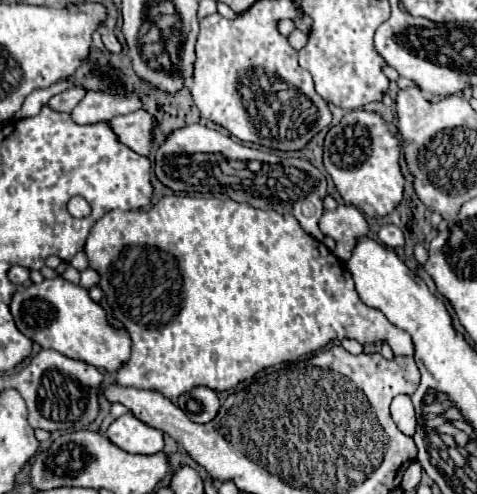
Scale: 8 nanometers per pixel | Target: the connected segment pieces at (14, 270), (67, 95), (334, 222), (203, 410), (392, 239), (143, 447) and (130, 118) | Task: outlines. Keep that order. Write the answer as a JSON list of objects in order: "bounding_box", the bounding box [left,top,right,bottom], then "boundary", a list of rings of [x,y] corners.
[{"bounding_box":[7,266,29,286],"boundary":[[[11,266],[11,270],[7,272],[9,280],[15,284],[15,286],[21,286],[21,284],[27,284],[29,282],[29,270],[23,268],[23,266]]]},{"bounding_box":[47,88,85,112],"boundary":[[[69,88],[69,90],[61,92],[61,94],[55,94],[47,104],[55,112],[71,112],[83,96],[85,96],[83,88]]]},{"bounding_box":[319,204,367,262],"boundary":[[[339,204],[335,210],[325,210],[319,220],[319,230],[337,242],[335,256],[343,262],[349,260],[351,248],[357,238],[367,236],[367,222],[355,206]]]},{"bounding_box":[177,386,221,424],"boundary":[[[199,386],[199,388],[193,388],[191,392],[179,396],[177,406],[193,422],[205,424],[205,422],[211,422],[215,418],[221,404],[219,404],[219,398],[217,398],[217,394],[213,390],[209,390],[205,386]]]},{"bounding_box":[379,224,403,248],"boundary":[[[385,224],[381,230],[379,230],[379,238],[385,246],[389,248],[397,248],[397,246],[403,246],[403,232],[395,226],[395,224]]]},{"bounding_box":[107,414,163,454],"boundary":[[[133,414],[117,418],[109,426],[107,438],[129,454],[157,454],[163,450],[163,432],[143,424]]]},{"bounding_box":[109,110,155,156],"boundary":[[[137,110],[119,118],[113,118],[109,122],[111,130],[115,132],[115,136],[119,138],[119,142],[123,142],[127,148],[135,150],[137,154],[147,156],[151,150],[151,130],[155,126],[155,118],[145,112],[145,110]]]}]

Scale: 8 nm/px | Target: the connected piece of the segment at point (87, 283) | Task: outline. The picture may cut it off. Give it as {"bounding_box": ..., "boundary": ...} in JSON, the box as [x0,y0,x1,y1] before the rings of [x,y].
{"bounding_box":[79,268,99,290],"boundary":[[[87,268],[87,270],[83,270],[83,272],[81,272],[81,282],[79,282],[79,286],[81,286],[81,288],[91,290],[97,282],[99,282],[99,274],[97,274],[95,270]]]}

